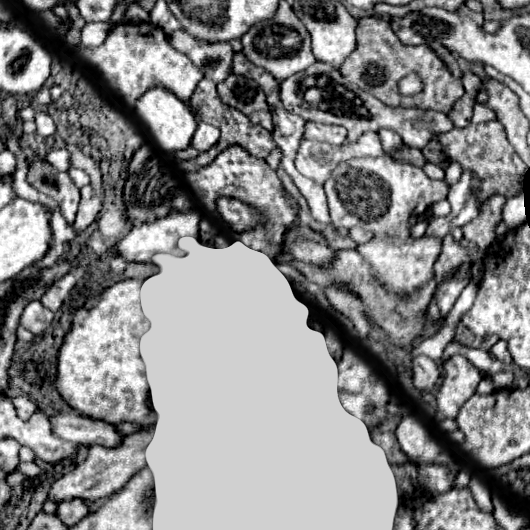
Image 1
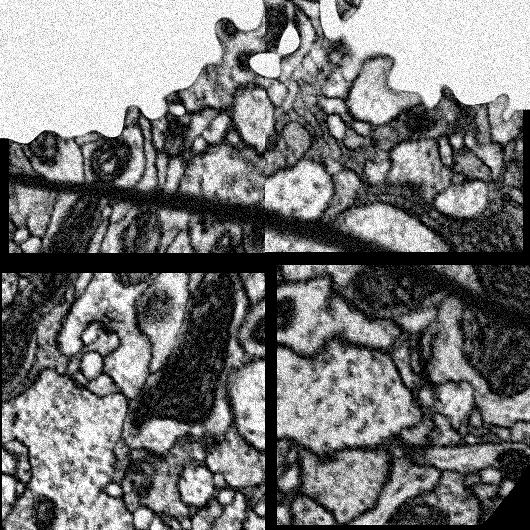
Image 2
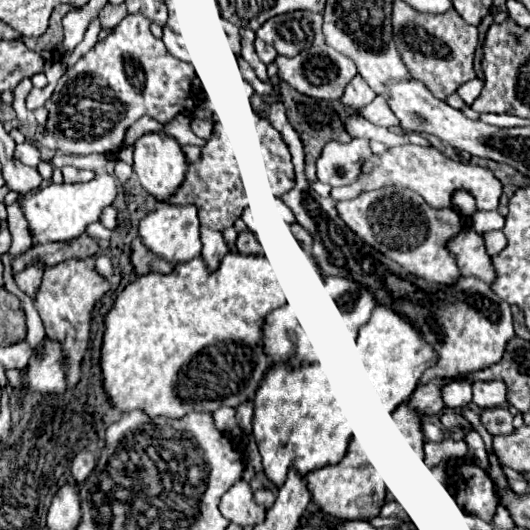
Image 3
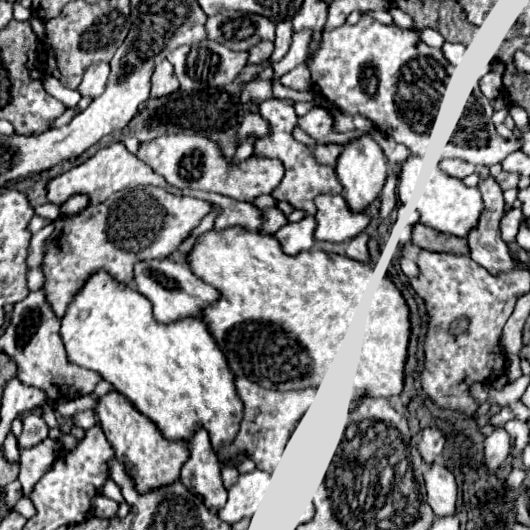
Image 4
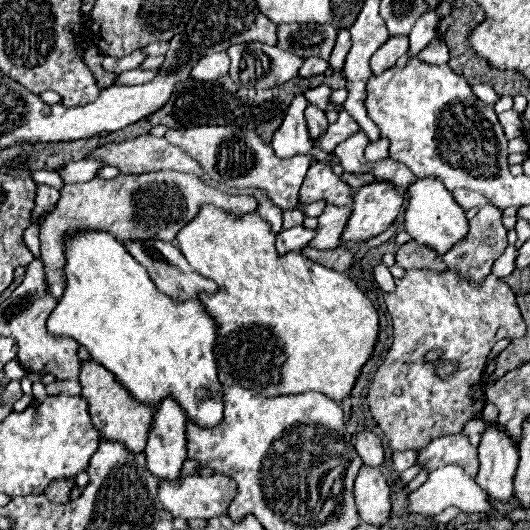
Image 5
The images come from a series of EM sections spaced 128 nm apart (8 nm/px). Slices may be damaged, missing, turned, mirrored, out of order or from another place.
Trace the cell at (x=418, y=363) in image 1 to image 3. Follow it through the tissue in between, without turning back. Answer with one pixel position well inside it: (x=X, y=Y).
(x=487, y=395)

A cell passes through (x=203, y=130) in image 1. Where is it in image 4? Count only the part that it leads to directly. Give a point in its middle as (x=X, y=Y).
(x=317, y=124)

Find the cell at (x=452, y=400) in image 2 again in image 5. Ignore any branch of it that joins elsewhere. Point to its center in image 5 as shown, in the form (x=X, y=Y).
(x=194, y=498)

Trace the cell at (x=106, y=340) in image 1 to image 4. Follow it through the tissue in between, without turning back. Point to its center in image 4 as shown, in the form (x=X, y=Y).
(x=313, y=321)

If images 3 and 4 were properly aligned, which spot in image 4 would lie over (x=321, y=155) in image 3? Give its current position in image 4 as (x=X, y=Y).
(x=205, y=152)

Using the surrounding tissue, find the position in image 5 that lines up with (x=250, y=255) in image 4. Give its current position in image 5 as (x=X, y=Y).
(x=263, y=262)

